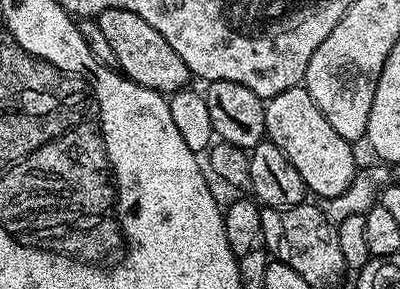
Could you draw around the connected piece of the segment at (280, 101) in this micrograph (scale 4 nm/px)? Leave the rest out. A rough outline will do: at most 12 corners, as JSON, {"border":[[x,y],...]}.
{"border":[[303,85],[267,99],[267,141],[317,199],[358,169]]}

